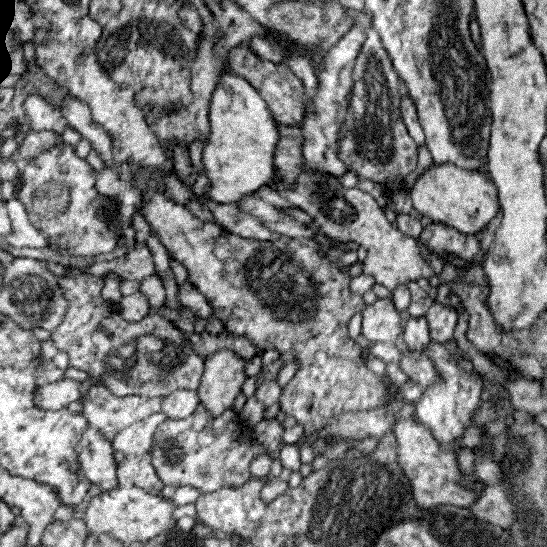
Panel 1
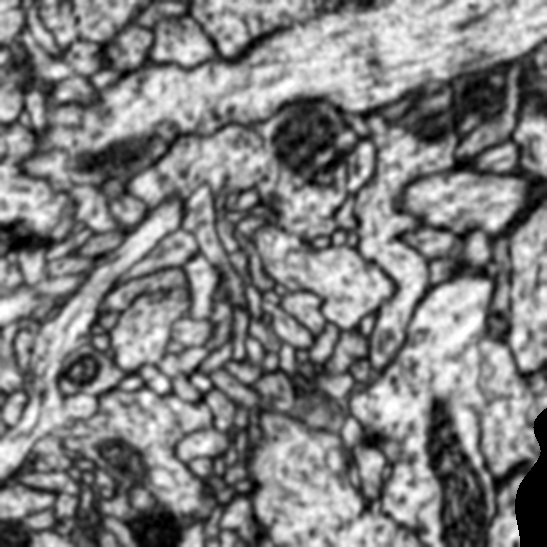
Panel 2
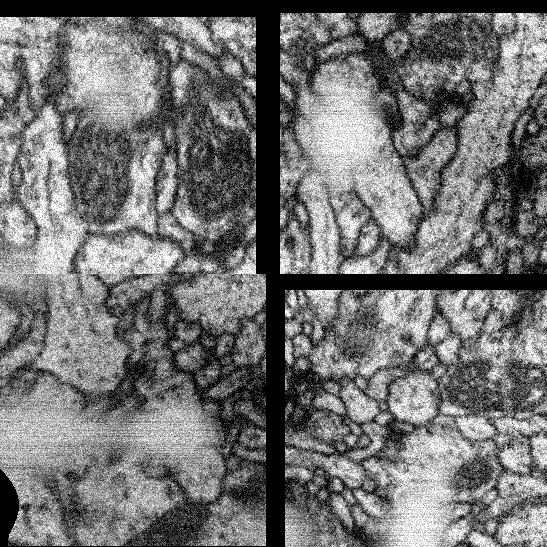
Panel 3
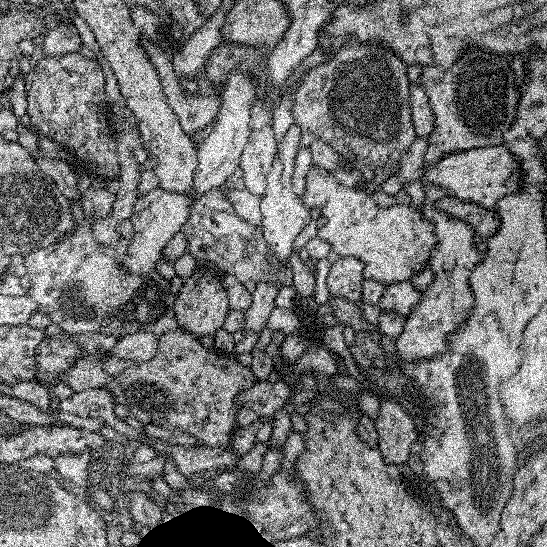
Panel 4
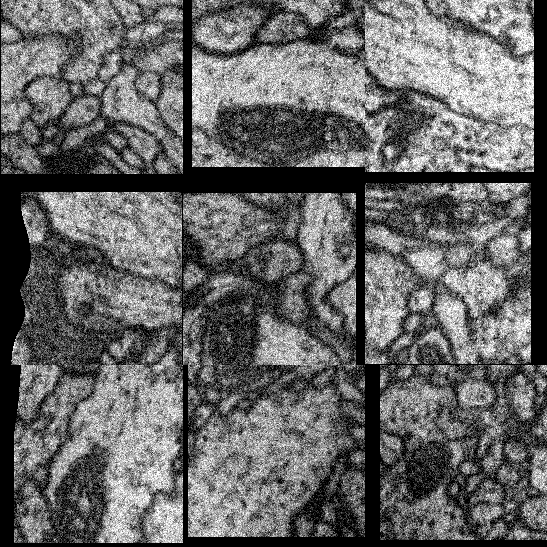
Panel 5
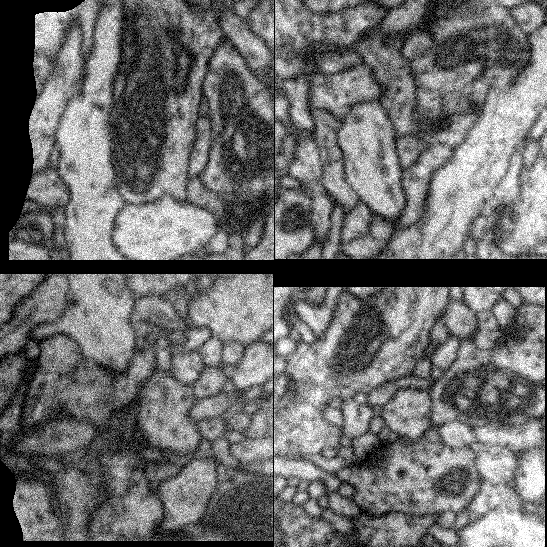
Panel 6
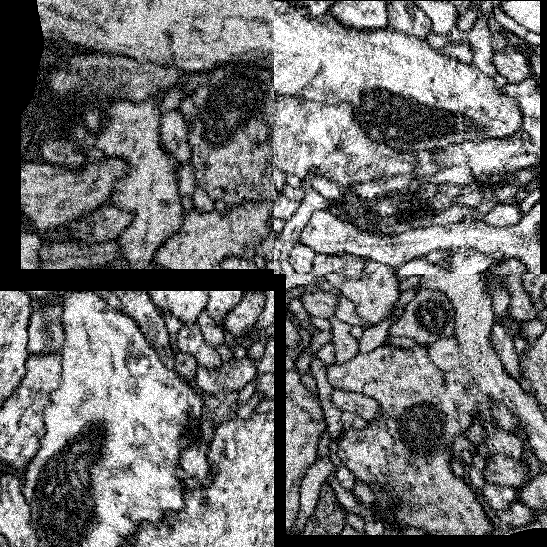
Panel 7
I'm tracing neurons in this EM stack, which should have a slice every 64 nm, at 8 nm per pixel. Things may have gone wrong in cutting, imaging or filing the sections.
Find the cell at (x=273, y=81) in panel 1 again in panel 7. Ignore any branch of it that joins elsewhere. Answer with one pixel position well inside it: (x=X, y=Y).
(x=363, y=5)

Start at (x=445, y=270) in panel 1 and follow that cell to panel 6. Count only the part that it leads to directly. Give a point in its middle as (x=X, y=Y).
(x=160, y=312)

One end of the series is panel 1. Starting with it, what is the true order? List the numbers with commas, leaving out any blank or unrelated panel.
1, 6, 3, 4, 2, 7, 5

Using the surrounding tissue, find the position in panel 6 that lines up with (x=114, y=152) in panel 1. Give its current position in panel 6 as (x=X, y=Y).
(x=504, y=162)

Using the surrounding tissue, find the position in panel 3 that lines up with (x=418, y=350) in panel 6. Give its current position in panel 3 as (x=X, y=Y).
(x=421, y=338)

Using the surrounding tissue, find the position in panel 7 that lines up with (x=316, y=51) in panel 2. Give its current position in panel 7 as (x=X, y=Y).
(x=239, y=7)

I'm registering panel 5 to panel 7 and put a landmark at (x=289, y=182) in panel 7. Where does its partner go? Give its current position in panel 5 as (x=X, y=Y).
(x=142, y=10)

